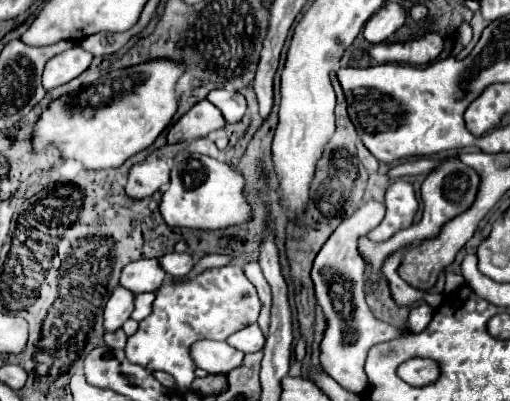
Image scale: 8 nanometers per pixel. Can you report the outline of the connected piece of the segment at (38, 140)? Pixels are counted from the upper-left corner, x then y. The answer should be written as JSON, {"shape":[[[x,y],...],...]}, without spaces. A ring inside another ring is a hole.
{"shape":[[[152,60],[150,64],[138,64],[134,68],[106,74],[90,88],[86,98],[80,94],[76,104],[74,96],[58,96],[50,102],[34,126],[32,150],[42,152],[54,146],[62,158],[78,160],[92,172],[120,168],[128,158],[152,146],[170,124],[174,112],[178,110],[174,88],[182,74],[182,64],[174,64],[172,60]]]}

